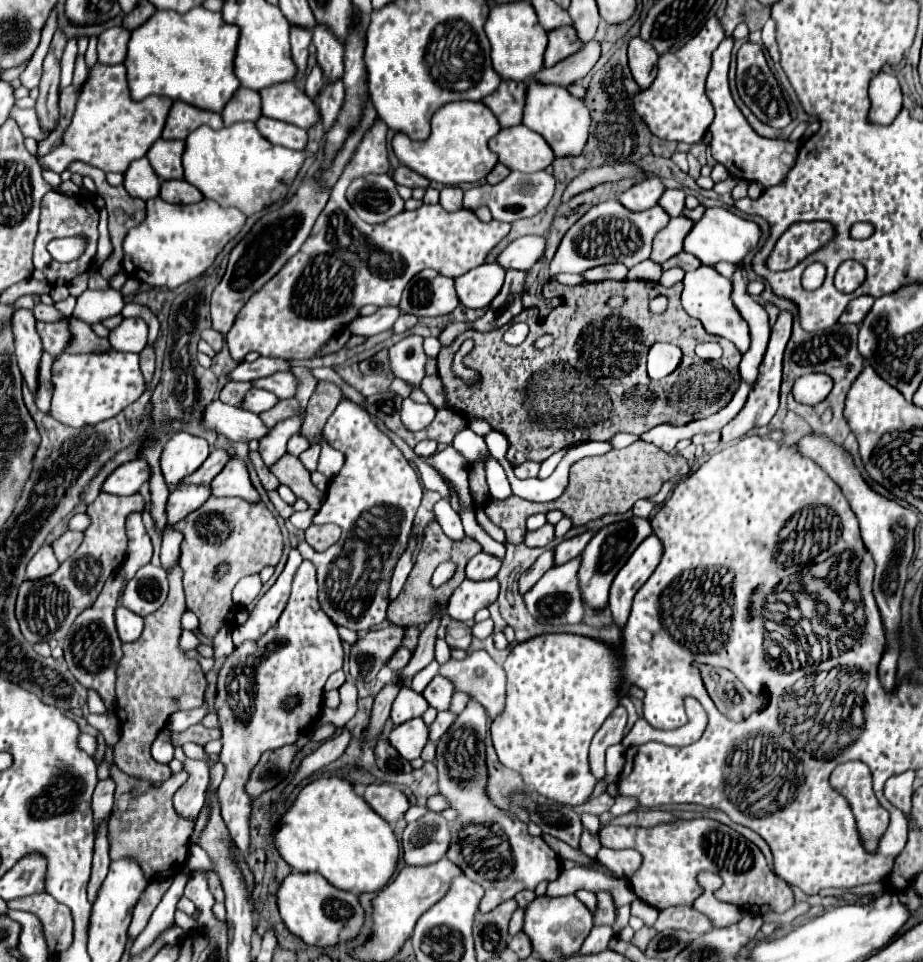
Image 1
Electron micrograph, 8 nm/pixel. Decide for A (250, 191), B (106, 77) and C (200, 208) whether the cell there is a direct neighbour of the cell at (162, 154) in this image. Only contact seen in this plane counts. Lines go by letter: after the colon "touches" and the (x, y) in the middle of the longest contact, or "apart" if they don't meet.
A: touches (181, 160)
B: touches (151, 145)
C: apart

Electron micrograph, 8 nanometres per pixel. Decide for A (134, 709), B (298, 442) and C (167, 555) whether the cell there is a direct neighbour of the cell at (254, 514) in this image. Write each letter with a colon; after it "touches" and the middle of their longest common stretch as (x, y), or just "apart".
A: touches (182, 584)
B: apart
C: touches (181, 542)

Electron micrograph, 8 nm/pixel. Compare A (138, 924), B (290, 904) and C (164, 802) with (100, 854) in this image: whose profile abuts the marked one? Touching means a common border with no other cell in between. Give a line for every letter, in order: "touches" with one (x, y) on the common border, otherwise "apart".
A: apart
B: apart
C: touches (108, 841)

